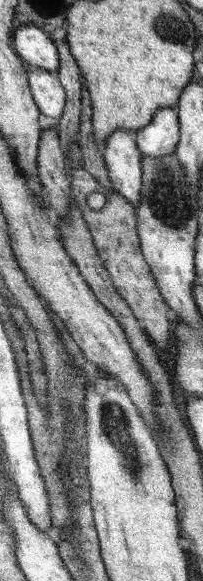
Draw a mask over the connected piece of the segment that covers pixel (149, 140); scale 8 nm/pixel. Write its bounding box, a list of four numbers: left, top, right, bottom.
[136,107,181,157]

